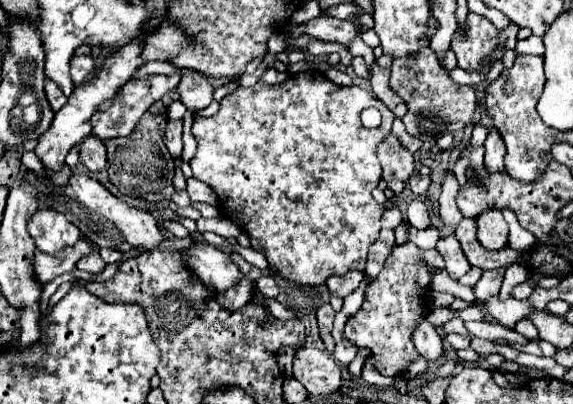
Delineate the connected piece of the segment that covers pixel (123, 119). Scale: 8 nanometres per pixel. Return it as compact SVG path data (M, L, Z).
M171 73L171 75L149 75L149 77L141 77L141 79L131 79L127 81L119 93L113 99L113 105L107 111L97 111L91 117L93 123L93 135L99 137L101 141L113 139L113 137L125 137L133 131L135 123L139 121L139 117L155 103L159 101L165 93L173 91L177 87L177 83L181 81L181 73Z

